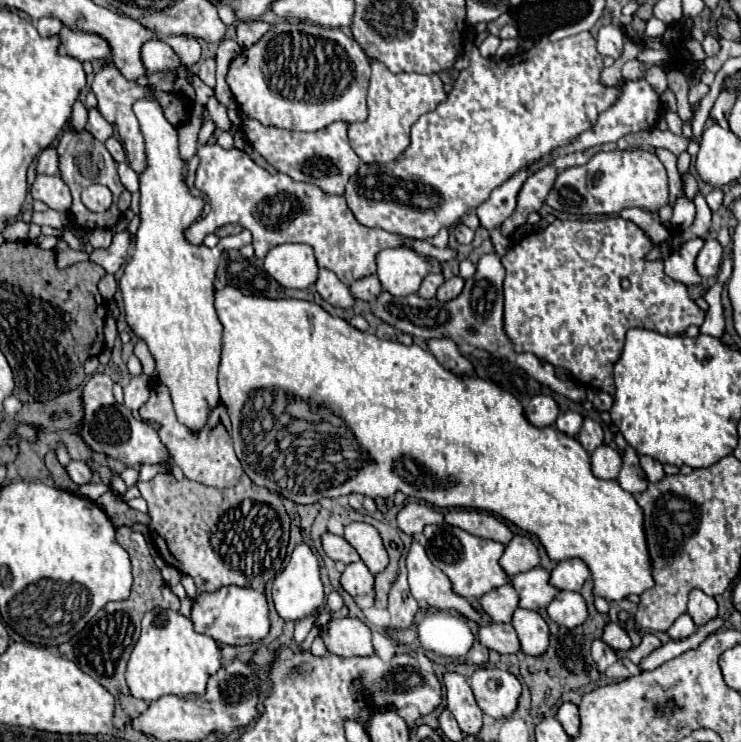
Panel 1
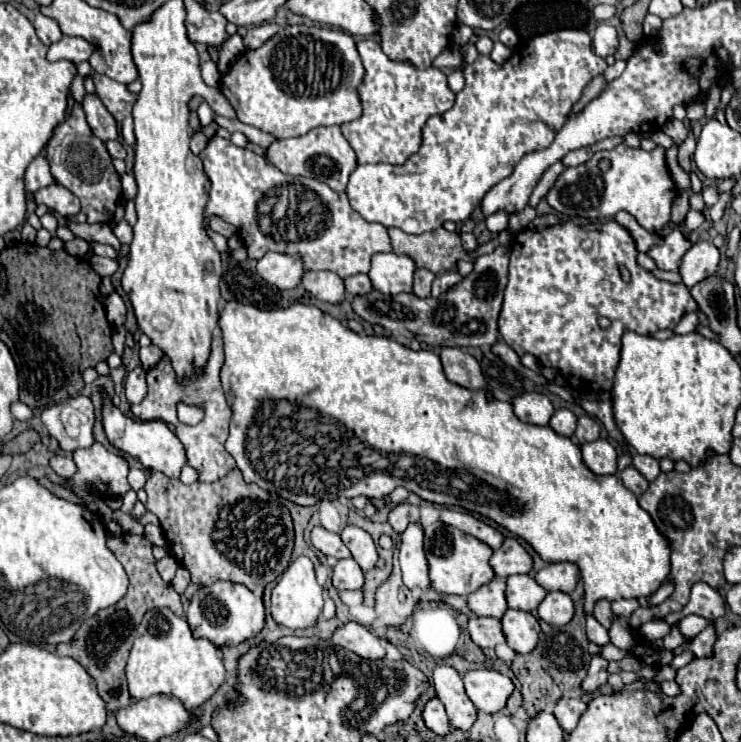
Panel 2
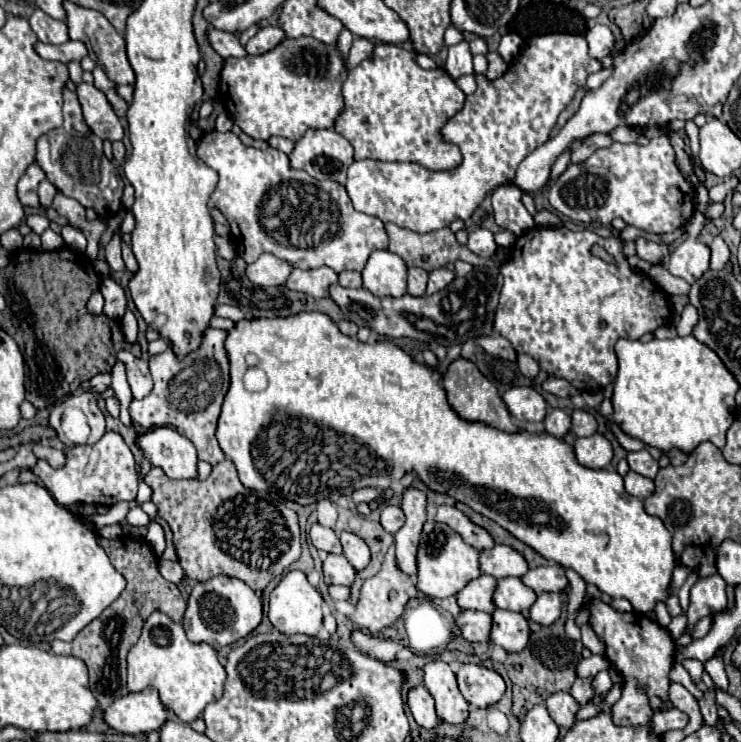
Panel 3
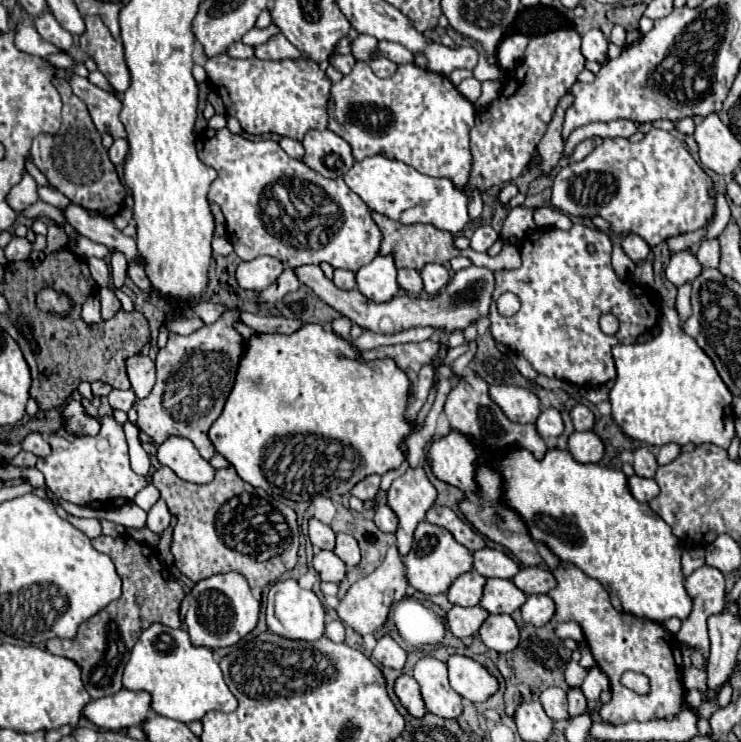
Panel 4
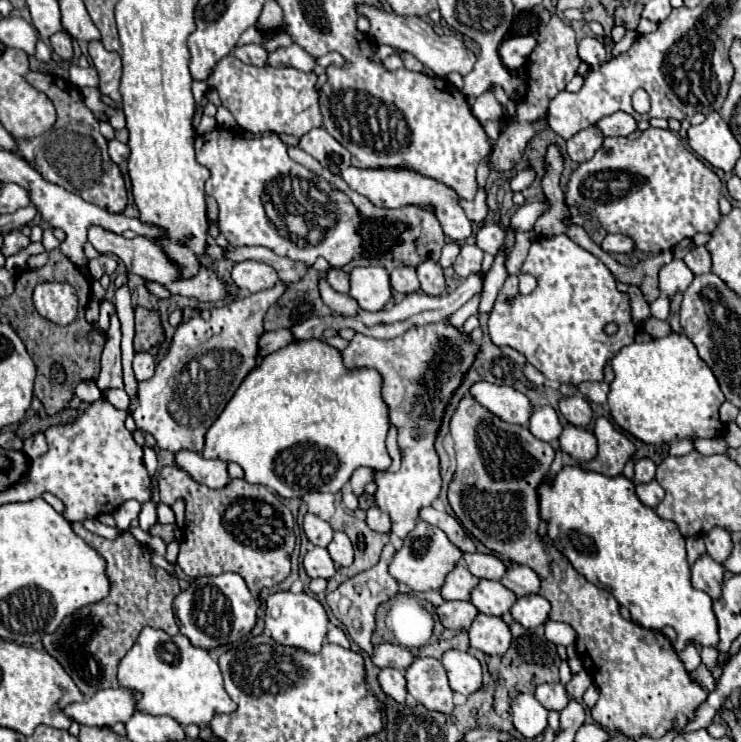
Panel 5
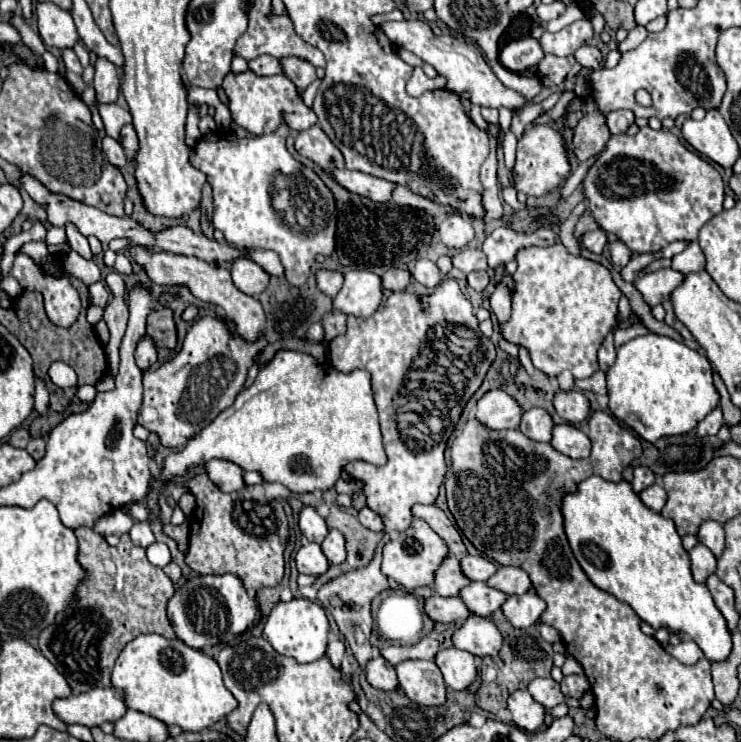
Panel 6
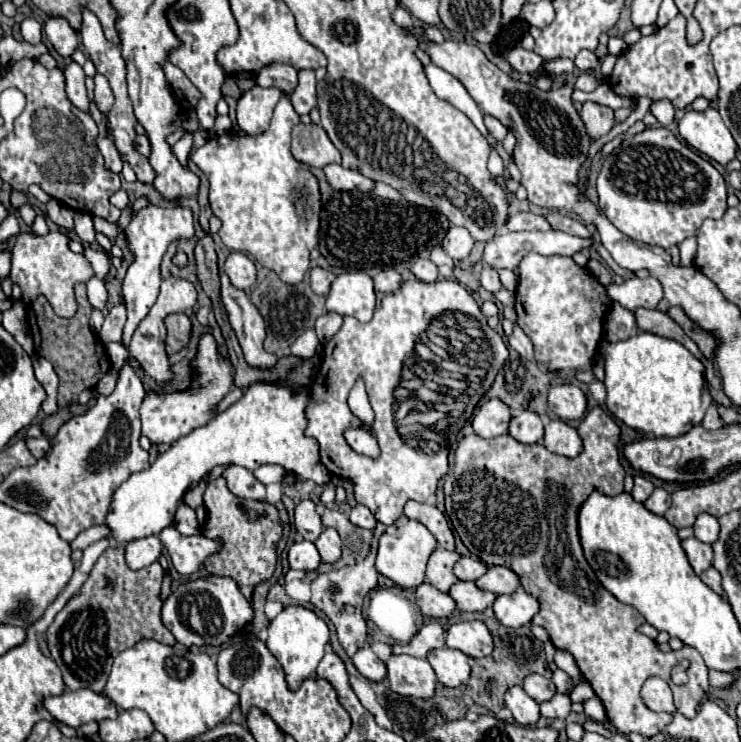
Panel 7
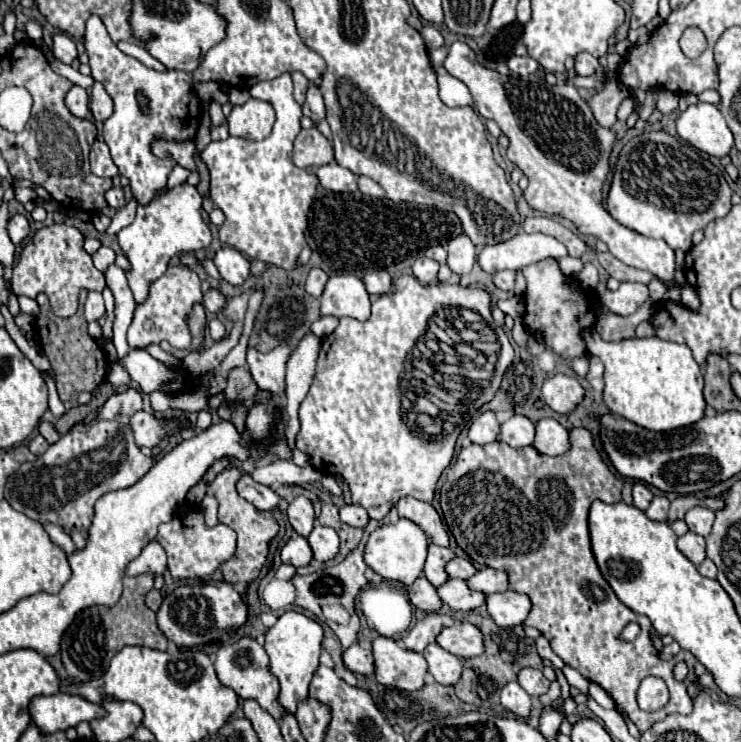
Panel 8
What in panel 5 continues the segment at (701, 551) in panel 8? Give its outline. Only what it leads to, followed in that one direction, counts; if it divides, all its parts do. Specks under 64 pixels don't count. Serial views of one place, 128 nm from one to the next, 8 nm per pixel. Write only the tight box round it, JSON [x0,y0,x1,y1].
[692,554,724,600]

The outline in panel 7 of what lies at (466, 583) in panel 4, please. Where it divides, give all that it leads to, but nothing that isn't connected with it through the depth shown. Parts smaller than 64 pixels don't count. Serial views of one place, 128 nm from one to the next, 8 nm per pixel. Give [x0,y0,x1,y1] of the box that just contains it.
[426,550,460,592]

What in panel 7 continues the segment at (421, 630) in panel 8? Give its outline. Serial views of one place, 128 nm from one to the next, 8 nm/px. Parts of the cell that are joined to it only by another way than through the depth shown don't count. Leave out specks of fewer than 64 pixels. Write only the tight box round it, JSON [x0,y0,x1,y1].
[392,622,446,658]

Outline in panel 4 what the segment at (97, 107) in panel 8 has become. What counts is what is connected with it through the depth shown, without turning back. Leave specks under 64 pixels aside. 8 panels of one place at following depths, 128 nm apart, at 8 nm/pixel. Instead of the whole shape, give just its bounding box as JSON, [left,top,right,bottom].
[80,16,130,96]

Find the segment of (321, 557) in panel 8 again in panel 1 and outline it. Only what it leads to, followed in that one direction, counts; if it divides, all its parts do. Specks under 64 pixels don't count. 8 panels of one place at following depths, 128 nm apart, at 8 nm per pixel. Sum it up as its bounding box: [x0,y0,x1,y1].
[344,522,388,574]

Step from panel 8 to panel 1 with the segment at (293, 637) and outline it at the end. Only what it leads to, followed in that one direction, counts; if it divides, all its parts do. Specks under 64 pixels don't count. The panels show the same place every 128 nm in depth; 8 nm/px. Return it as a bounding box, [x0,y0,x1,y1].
[272,542,324,620]

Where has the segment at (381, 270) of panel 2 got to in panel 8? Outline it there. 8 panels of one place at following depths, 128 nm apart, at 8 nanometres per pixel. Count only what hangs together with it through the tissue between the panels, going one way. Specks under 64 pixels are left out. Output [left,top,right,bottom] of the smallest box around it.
[320,272,370,322]

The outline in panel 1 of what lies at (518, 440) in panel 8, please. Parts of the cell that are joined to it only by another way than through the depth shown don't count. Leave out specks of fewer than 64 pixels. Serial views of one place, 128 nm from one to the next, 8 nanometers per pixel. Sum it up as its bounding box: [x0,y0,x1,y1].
[554,412,584,436]

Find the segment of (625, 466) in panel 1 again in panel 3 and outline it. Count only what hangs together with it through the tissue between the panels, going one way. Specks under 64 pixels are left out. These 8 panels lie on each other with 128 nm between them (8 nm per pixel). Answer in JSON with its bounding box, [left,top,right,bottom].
[624,470,654,500]

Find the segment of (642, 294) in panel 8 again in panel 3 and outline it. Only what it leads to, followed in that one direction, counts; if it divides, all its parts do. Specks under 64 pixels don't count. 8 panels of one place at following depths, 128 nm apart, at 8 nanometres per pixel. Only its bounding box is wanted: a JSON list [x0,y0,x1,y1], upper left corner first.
[668,236,710,284]

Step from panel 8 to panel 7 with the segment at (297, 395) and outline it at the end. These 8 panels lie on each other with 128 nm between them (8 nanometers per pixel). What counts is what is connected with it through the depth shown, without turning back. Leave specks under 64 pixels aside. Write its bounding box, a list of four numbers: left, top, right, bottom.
[292,330,318,358]

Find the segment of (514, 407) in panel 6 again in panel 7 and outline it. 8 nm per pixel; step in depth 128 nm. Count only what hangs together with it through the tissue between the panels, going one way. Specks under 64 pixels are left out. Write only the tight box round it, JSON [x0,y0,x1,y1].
[472,398,512,438]

